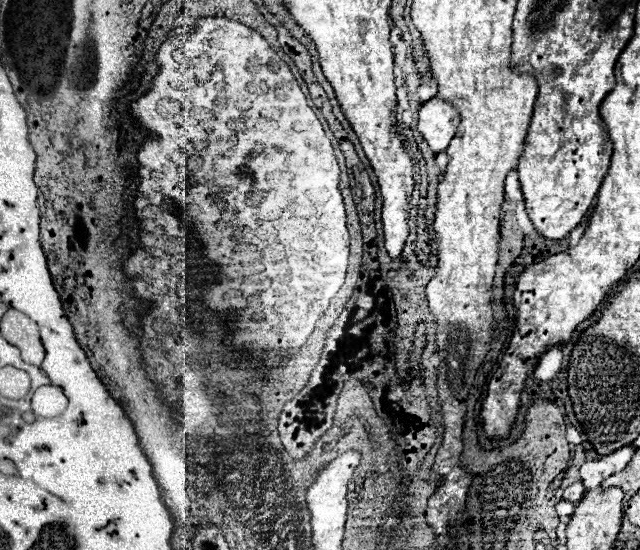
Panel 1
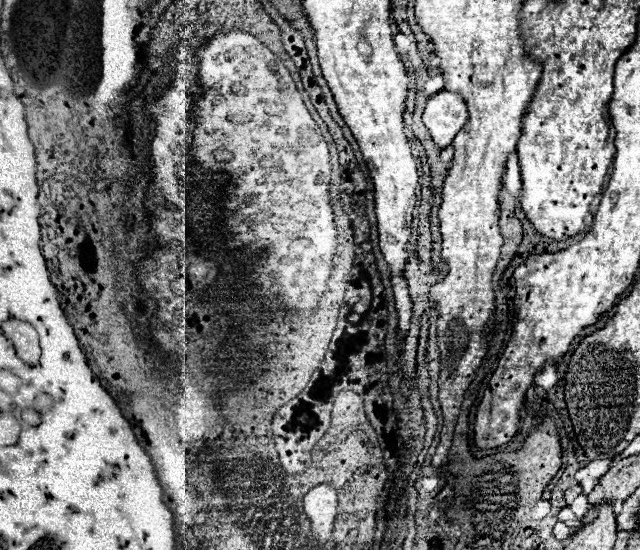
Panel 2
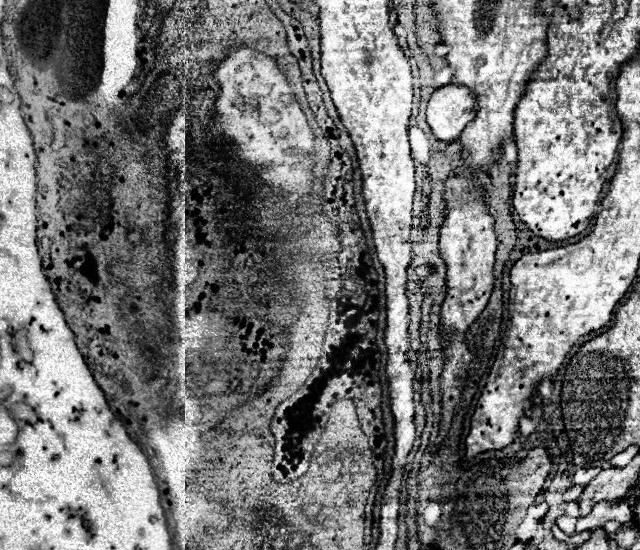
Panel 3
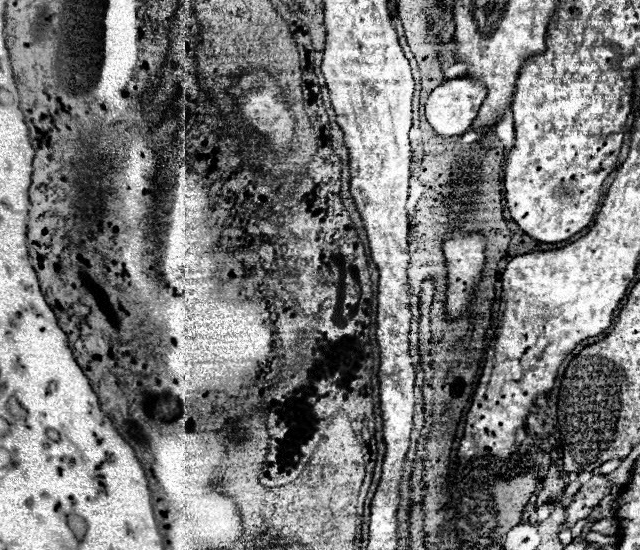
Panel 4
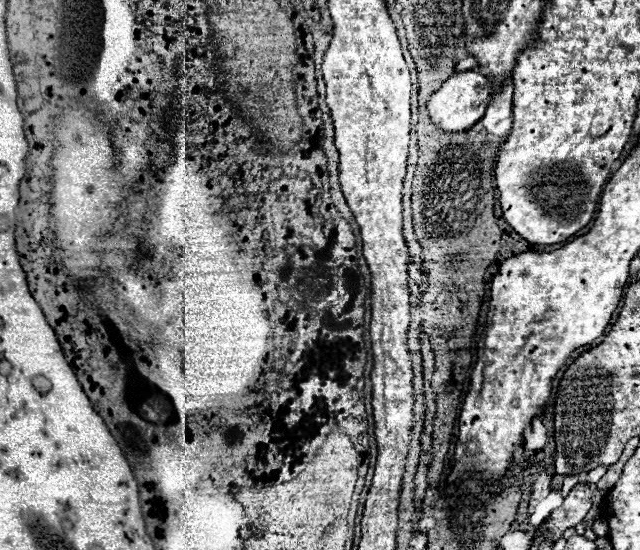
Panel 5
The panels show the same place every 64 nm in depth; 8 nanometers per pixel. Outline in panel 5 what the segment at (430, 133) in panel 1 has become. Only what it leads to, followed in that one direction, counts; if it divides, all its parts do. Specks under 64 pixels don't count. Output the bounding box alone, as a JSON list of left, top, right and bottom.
[428,70,490,134]

